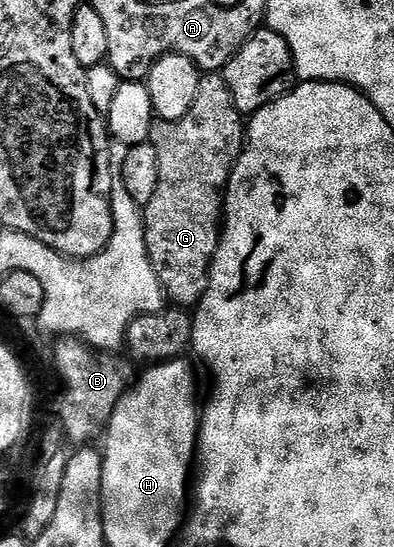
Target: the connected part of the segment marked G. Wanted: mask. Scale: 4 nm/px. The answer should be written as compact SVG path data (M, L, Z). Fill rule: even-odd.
M207 72L202 75L197 88L197 100L193 100L193 108L181 116L176 122L156 120L151 125L151 146L157 148L157 168L161 168L161 176L157 180L157 192L153 192L153 200L143 207L143 223L145 224L145 248L149 252L149 260L153 264L153 272L157 272L157 280L161 284L166 301L179 308L194 308L203 299L207 291L207 275L211 272L211 261L219 247L221 219L223 217L223 196L227 189L227 181L235 161L243 150L245 137L245 118L233 104L233 96L225 84L222 73Z

